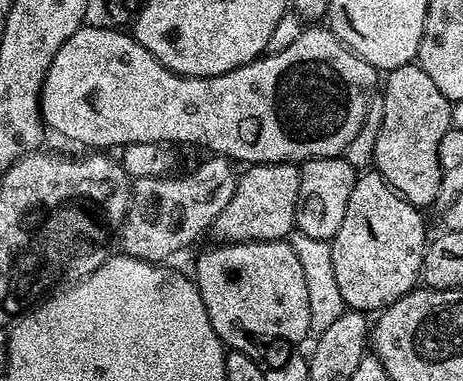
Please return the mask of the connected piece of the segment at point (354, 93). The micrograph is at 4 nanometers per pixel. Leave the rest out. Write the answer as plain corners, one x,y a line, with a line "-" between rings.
82,26
68,39
54,54
54,62
50,62
50,70
44,79
44,85
40,91
40,115
43,116
45,125
52,128
60,136
65,136
68,140
73,140
76,144
85,144
88,150
112,150
130,143
154,143
167,146
177,146
176,144
201,144
204,148
209,148
209,153
226,156
233,162
239,162
244,166
254,164
295,164
299,165
306,160
314,158
326,158
327,156
338,156
344,153
346,146
354,139
354,134
358,134
358,129
362,127
362,122
366,116
366,106
370,106
370,98
377,95
378,80
376,76
378,69
366,63
361,56
351,52
341,40
334,35
331,30
324,26
305,27
304,33
298,37
291,46
286,46
286,50
281,52
268,52
252,61
250,64
243,64
241,68
235,68
229,72
223,72
220,76
179,76
177,72
172,72
146,50
127,31
116,32
115,27
93,28

